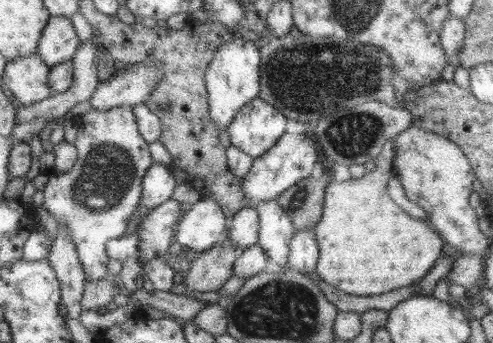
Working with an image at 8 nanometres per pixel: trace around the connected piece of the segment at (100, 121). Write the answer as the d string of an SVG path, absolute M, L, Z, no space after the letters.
M132 107L91 108L86 114L78 115L75 119L78 140L74 142L76 162L68 172L52 172L43 190L43 206L59 226L65 224L70 231L87 281L108 278L106 268L110 258L105 244L124 235L133 212L139 208L141 180L153 163L149 143L138 131Z

